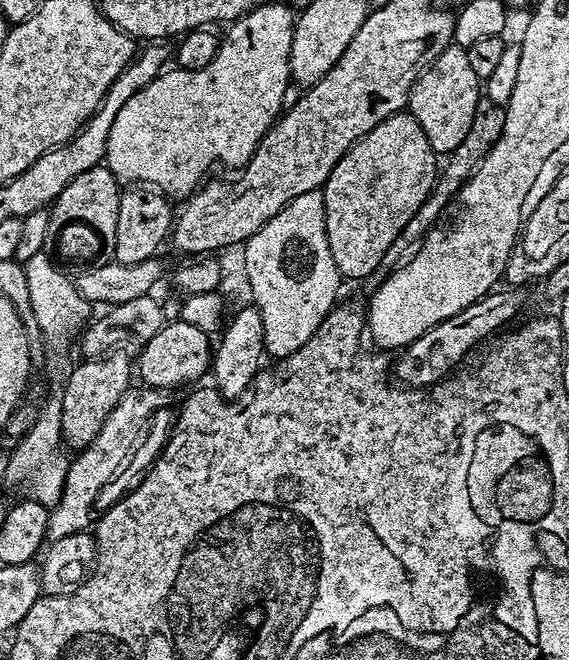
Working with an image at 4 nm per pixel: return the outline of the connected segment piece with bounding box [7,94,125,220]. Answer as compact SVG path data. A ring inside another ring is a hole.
M123 95L105 96L98 110L94 110L91 118L72 139L42 154L38 162L30 162L30 166L26 166L26 170L22 170L18 178L10 181L10 186L7 188L14 188L14 210L10 212L10 218L23 220L24 217L34 214L34 210L48 208L58 198L58 194L62 194L62 190L66 190L66 186L70 186L70 182L78 178L78 174L86 174L86 170L101 167L102 161L108 154L110 130L114 127L114 118L118 118L118 110L122 110L124 101Z

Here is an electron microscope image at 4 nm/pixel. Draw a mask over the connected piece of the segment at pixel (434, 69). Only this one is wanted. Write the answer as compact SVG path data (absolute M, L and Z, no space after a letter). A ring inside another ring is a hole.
M453 42L416 79L408 95L406 108L418 126L422 126L422 134L426 134L426 142L430 142L433 152L447 154L458 150L466 134L470 134L470 122L474 122L476 107L481 98L482 81L470 66L468 50L459 48Z

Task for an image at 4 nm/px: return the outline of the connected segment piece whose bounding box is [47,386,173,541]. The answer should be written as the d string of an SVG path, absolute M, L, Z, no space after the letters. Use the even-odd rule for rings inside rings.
M129 387L124 397L118 402L118 406L114 406L114 410L110 410L110 418L106 418L106 422L102 422L102 430L98 430L98 434L94 436L94 442L90 442L85 448L79 449L71 457L68 473L66 474L66 482L62 486L62 498L58 498L58 502L48 513L47 539L49 541L61 540L75 532L83 532L93 523L94 515L92 516L92 507L95 506L96 499L100 496L100 491L119 474L120 467L127 462L128 455L135 450L136 443L139 442L140 435L144 432L144 427L152 420L152 415L159 408L166 407L172 400L173 393L167 388L136 387Z

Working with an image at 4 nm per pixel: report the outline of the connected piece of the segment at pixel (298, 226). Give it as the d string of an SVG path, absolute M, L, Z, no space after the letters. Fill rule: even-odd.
M323 191L298 194L258 234L242 245L244 272L252 287L254 307L262 314L264 350L269 357L294 354L322 326L326 314L338 303L342 277L334 266L330 242L326 238Z

